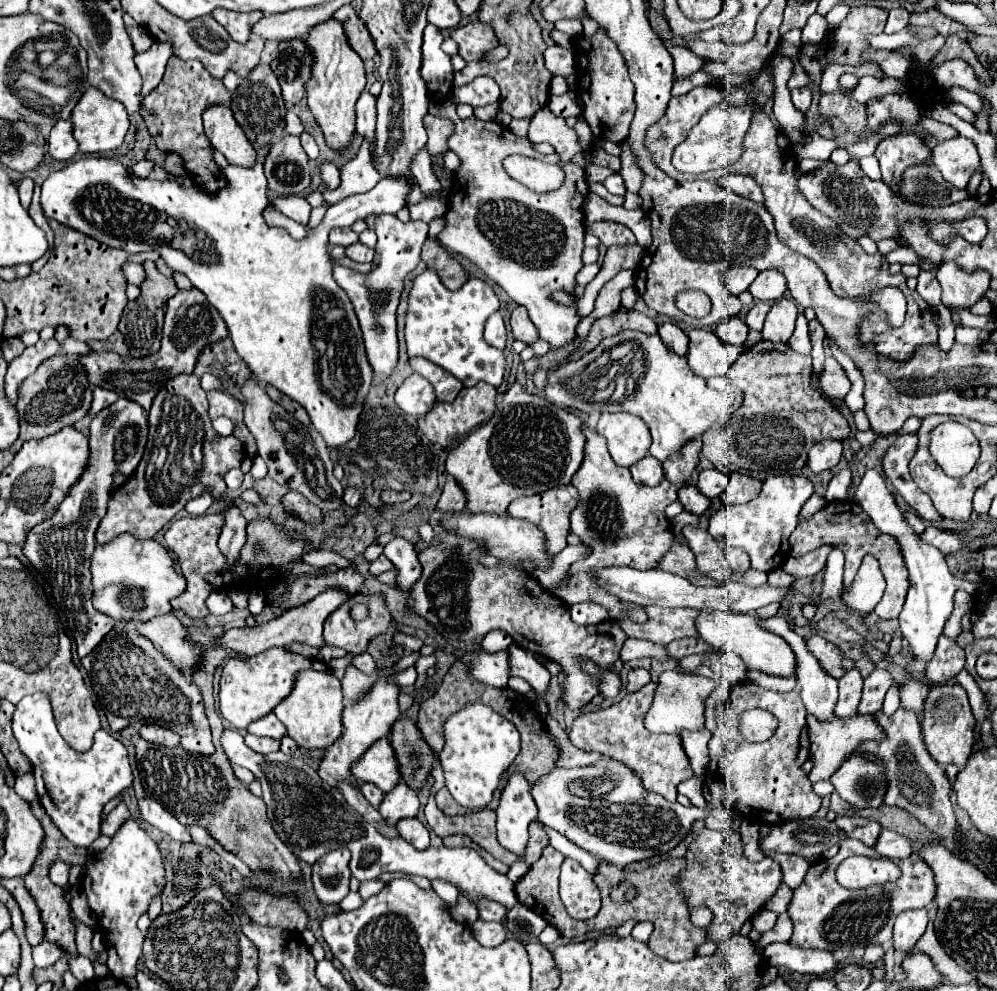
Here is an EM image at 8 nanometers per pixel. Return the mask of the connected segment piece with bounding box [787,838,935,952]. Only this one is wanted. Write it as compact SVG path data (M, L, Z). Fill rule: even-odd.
M847 838L839 852L833 858L823 858L821 866L813 866L807 870L805 880L801 886L793 892L793 898L787 906L787 914L793 920L793 936L791 944L797 944L801 948L819 948L819 950L845 950L851 952L857 946L869 946L869 944L883 944L891 940L891 930L897 914L913 908L925 908L933 900L935 884L933 884L933 872L929 866L919 860L917 854L911 854L909 858L895 860L895 864L901 870L901 878L897 884L885 884L881 888L867 888L863 892L841 888L835 880L835 868L845 858L853 854L871 856L871 848L861 844L859 840Z

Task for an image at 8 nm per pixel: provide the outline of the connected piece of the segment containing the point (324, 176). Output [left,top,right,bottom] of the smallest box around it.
[319,160,339,186]

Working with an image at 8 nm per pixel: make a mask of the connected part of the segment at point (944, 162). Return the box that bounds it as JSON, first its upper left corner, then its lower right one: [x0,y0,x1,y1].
[933,136,981,190]

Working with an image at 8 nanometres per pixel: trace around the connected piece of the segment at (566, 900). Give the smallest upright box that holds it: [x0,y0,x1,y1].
[559,858,601,920]

